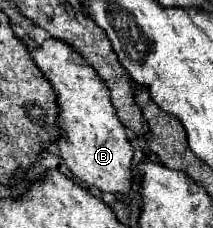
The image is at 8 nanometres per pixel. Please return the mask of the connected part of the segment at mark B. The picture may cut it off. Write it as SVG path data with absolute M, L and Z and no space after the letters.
M48 38L34 56L36 66L50 80L52 88L58 94L60 108L60 130L62 138L58 140L60 158L72 170L72 174L82 180L86 186L96 186L100 192L128 196L132 188L132 156L134 148L126 138L124 126L116 116L116 110L110 102L110 90L98 72L66 42Z

